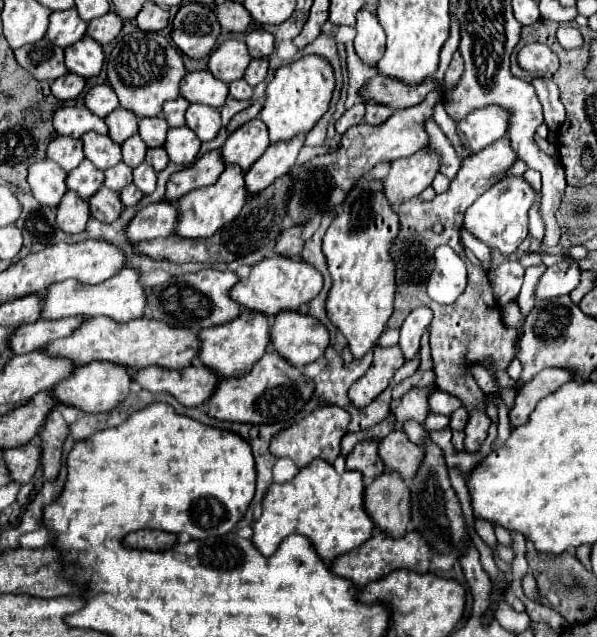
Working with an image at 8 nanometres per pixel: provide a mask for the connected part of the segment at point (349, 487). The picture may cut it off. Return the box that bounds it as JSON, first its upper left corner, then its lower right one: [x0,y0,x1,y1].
[251,459,373,563]

